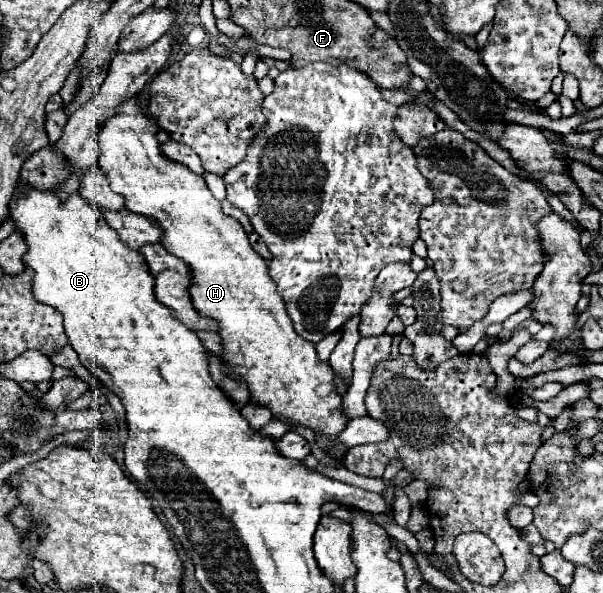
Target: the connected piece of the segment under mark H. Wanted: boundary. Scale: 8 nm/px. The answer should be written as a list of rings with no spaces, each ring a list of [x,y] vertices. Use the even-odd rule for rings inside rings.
[[[138,96],[122,100],[116,106],[116,114],[106,118],[104,126],[100,128],[102,156],[98,164],[108,176],[110,188],[126,198],[126,208],[130,212],[154,218],[164,230],[162,246],[170,254],[182,258],[192,268],[192,302],[202,316],[220,322],[220,338],[224,340],[224,352],[220,356],[226,364],[234,366],[232,374],[236,374],[248,384],[252,392],[250,398],[258,404],[268,406],[274,418],[282,422],[292,420],[296,424],[322,432],[334,444],[328,454],[342,458],[348,448],[338,440],[338,434],[344,430],[348,420],[342,414],[342,396],[336,392],[332,367],[318,360],[312,342],[306,342],[294,332],[282,296],[276,292],[276,284],[268,276],[268,266],[264,258],[256,254],[250,246],[248,234],[244,232],[240,222],[222,212],[220,202],[212,196],[210,188],[198,174],[194,174],[188,166],[174,162],[162,154],[160,142],[156,138],[158,132],[158,124],[142,114]]]

